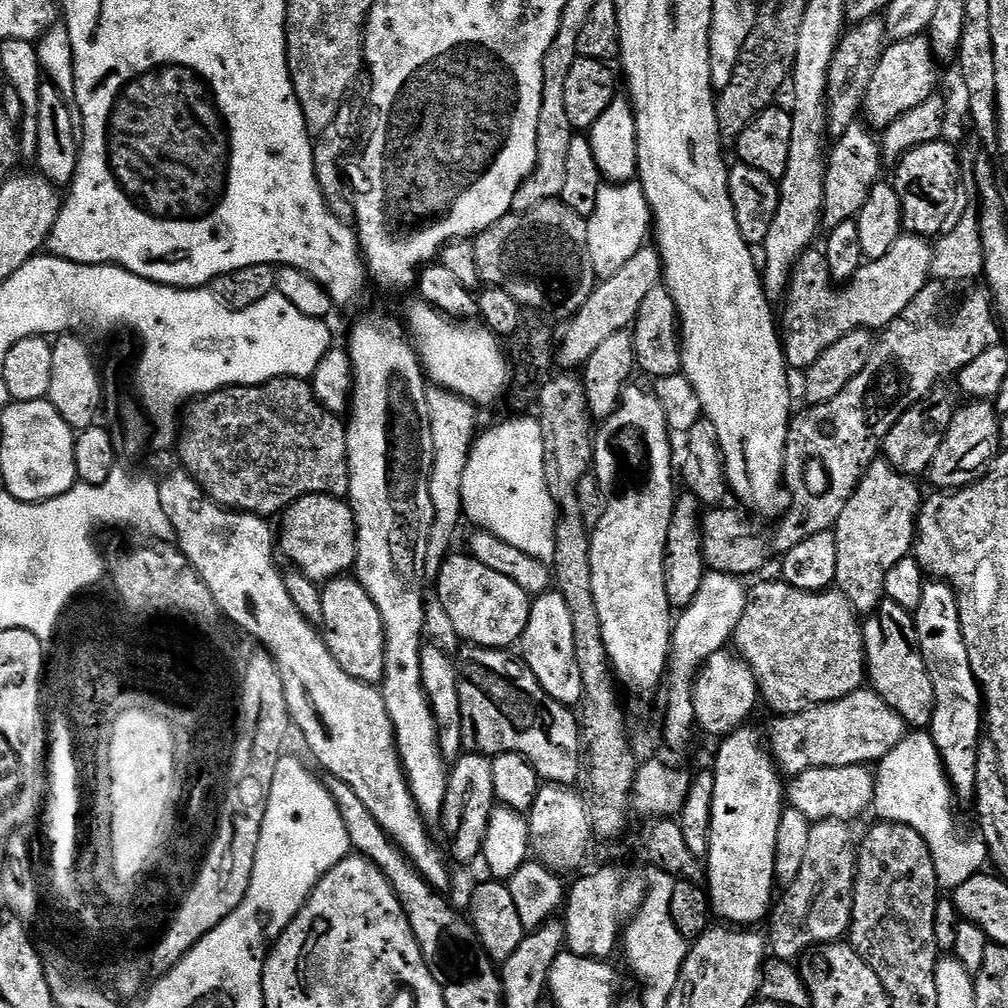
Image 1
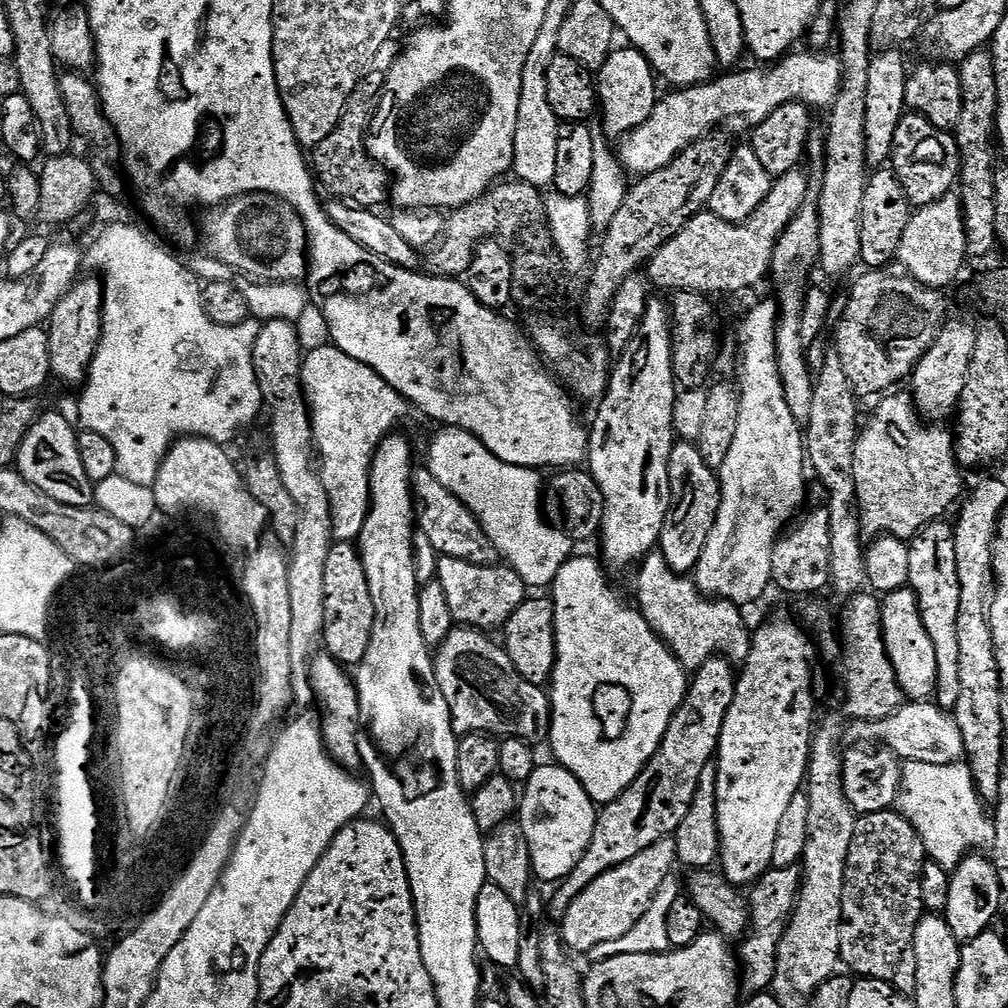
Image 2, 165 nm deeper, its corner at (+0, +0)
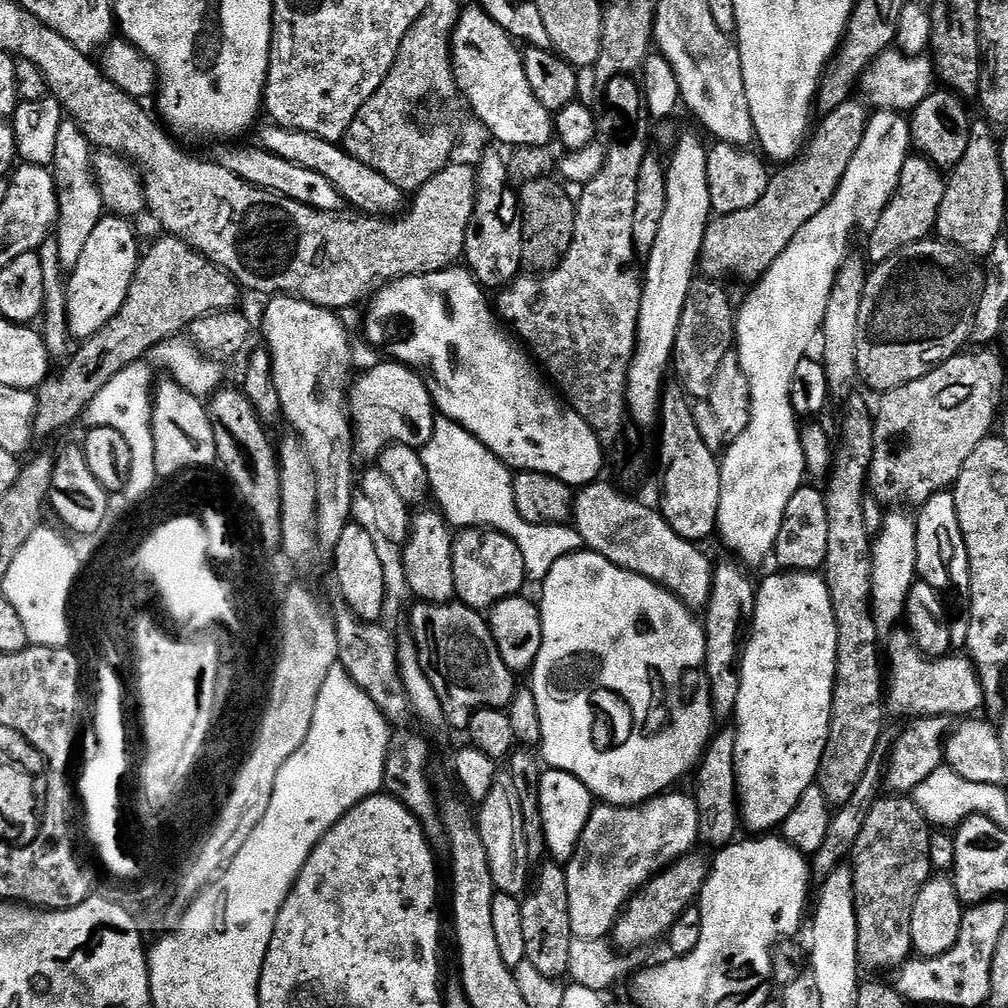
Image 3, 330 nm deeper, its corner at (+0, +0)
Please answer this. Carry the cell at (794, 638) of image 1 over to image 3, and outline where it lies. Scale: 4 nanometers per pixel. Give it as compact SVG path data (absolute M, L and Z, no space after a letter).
M897 627L892 634L892 641L886 644L886 708L891 715L893 712L907 718L966 718L983 707L984 688L974 663L967 655L930 657L916 644L907 627Z

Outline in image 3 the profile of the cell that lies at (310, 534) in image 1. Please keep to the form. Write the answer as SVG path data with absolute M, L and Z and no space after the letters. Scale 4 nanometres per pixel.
M376 364L369 372L357 375L348 389L348 410L354 425L354 452L375 461L393 442L423 449L434 434L438 413L425 377L406 364Z

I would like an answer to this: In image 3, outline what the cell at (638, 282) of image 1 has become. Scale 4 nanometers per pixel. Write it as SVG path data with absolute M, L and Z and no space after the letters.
M850 98L834 110L823 113L824 121L821 124L819 121L815 125L814 135L807 141L802 155L783 165L779 169L780 173L777 176L775 173L769 179L766 194L762 194L762 198L754 202L754 206L746 210L738 210L734 214L717 215L709 220L708 229L704 235L704 245L700 251L700 264L703 271L704 268L708 271L705 273L709 277L720 278L723 272L733 272L734 275L741 276L744 280L759 281L764 271L780 257L782 250L790 246L794 234L798 234L798 230L802 230L802 226L806 226L806 222L814 218L814 214L818 214L828 205L834 190L838 190L838 182L842 182L842 174L846 174L846 166L850 166L850 158L854 158L854 150L862 146L862 138L866 134L870 112L865 101L860 100Z

